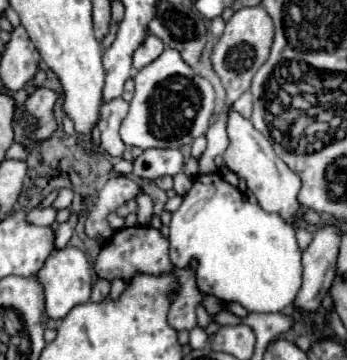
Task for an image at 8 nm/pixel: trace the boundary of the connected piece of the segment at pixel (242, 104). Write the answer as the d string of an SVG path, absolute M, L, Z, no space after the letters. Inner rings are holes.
M247 90L237 102L233 102L233 108L235 108L237 112L241 112L245 118L251 116L251 94L249 94L249 90Z

